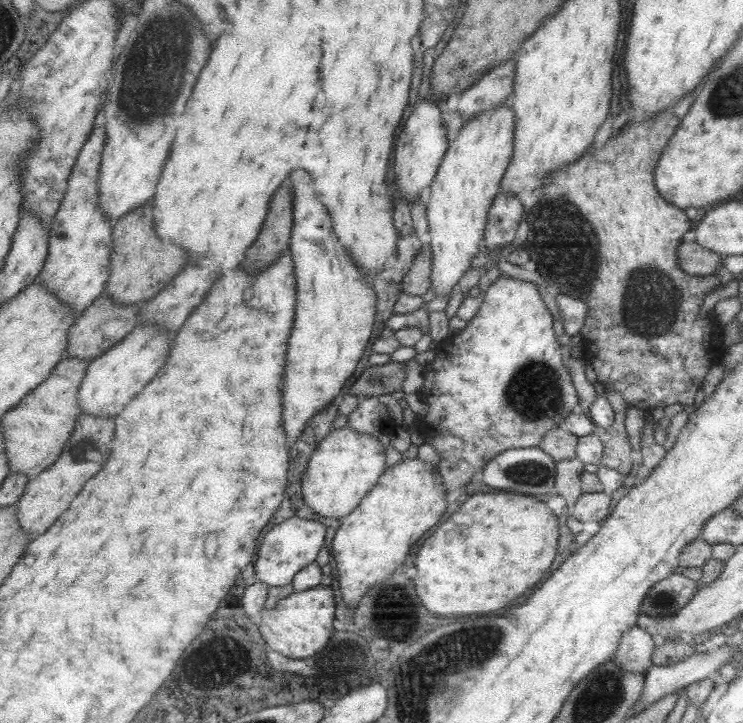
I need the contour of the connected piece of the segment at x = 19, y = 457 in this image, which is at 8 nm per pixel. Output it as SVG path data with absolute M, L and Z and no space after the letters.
M67 355L57 365L53 375L34 391L31 391L16 407L2 416L5 435L5 452L12 464L12 472L17 471L37 478L57 462L69 442L80 416L80 390L93 360Z

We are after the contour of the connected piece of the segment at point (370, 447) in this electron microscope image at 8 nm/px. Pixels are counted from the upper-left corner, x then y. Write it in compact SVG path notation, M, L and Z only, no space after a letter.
M354 428L331 429L325 440L322 440L317 447L315 454L310 460L309 468L303 479L303 494L305 502L321 516L342 520L351 514L355 508L360 506L363 499L377 486L380 478L387 470L387 450L370 434L357 432Z

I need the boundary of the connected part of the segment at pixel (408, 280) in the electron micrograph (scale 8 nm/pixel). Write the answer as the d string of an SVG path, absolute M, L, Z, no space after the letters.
M430 243L422 244L422 251L414 260L411 270L405 275L404 292L411 296L423 296L431 287L432 249Z

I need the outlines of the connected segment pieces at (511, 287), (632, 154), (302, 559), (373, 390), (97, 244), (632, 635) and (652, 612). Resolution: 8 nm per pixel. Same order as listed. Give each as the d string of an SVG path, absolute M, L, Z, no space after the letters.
M500 275L488 286L480 307L467 327L447 338L449 346L443 345L443 340L436 343L425 367L427 384L419 390L419 396L428 404L426 415L419 418L419 425L424 430L437 430L436 437L429 438L428 444L439 454L436 469L447 492L472 484L469 478L477 477L477 470L503 450L537 447L545 432L557 427L577 410L580 399L562 362L552 320L537 289L530 282Z
M667 109L655 114L649 114L643 117L641 122L633 122L631 126L623 128L614 128L612 135L605 141L602 147L588 148L589 152L575 162L570 162L562 166L559 170L554 170L548 179L538 190L539 196L533 208L529 209L529 216L525 215L525 224L528 226L528 235L522 244L528 251L528 258L535 263L535 270L539 273L540 278L547 284L548 291L554 294L564 294L578 298L585 303L587 314L583 320L583 326L579 328L581 341L581 356L586 365L592 366L599 383L613 388L615 392L621 394L628 407L635 407L643 412L662 408L669 404L681 404L688 406L693 404L693 398L696 392L701 389L702 381L707 370L717 365L722 360L724 353L719 340L713 340L715 332L715 322L709 317L701 318L699 316L700 306L704 296L719 286L719 278L716 274L705 275L704 277L694 278L690 274L683 272L677 262L677 249L682 243L683 234L691 228L689 219L683 210L667 204L661 200L653 186L653 168L660 157L663 146L667 144L675 128L679 126L680 119L673 116Z
M289 518L287 522L275 525L264 537L255 562L257 580L270 584L271 587L292 584L295 575L317 560L321 548L325 546L327 526L316 520Z
M388 362L383 365L370 365L351 386L349 394L365 397L379 397L402 391L407 380L407 364Z
M106 125L94 128L70 178L68 194L53 220L50 253L41 280L80 315L107 292L112 275L114 225L101 204L101 165L108 140Z
M635 625L622 634L612 660L625 672L647 672L655 642L650 634Z
M673 573L656 582L639 604L639 613L654 619L670 617L681 610L700 584L681 573Z

